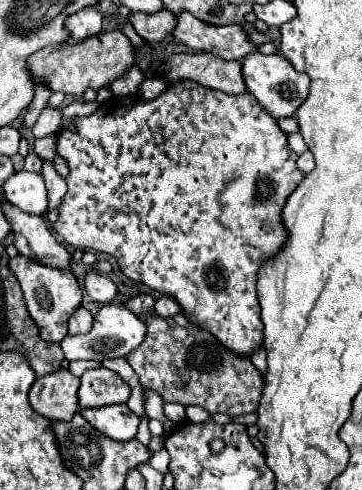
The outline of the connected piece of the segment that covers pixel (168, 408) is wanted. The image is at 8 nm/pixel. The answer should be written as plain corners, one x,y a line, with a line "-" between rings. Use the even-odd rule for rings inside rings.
167,402
167,404
163,404
163,412
173,422
183,422
185,420
185,406
183,404
177,404
177,402
169,404

